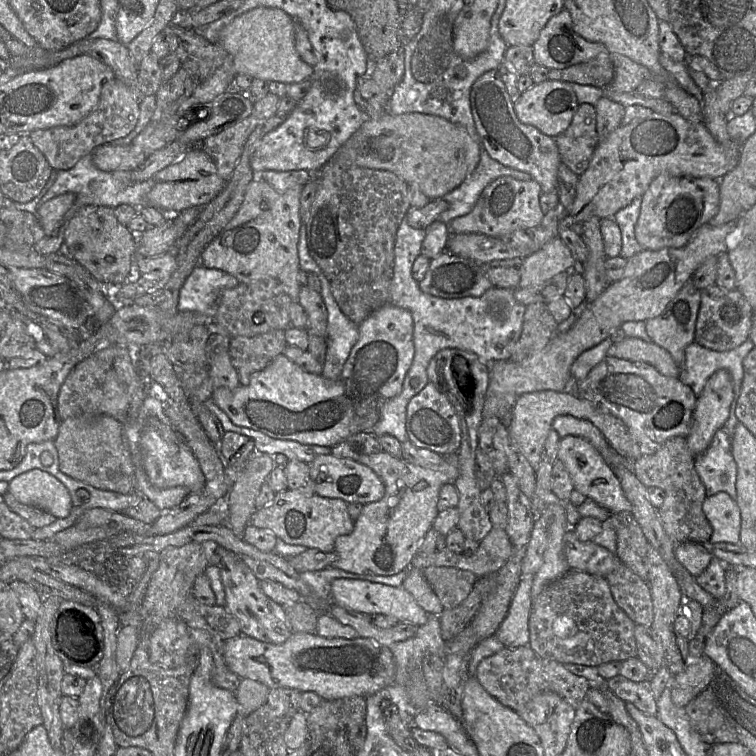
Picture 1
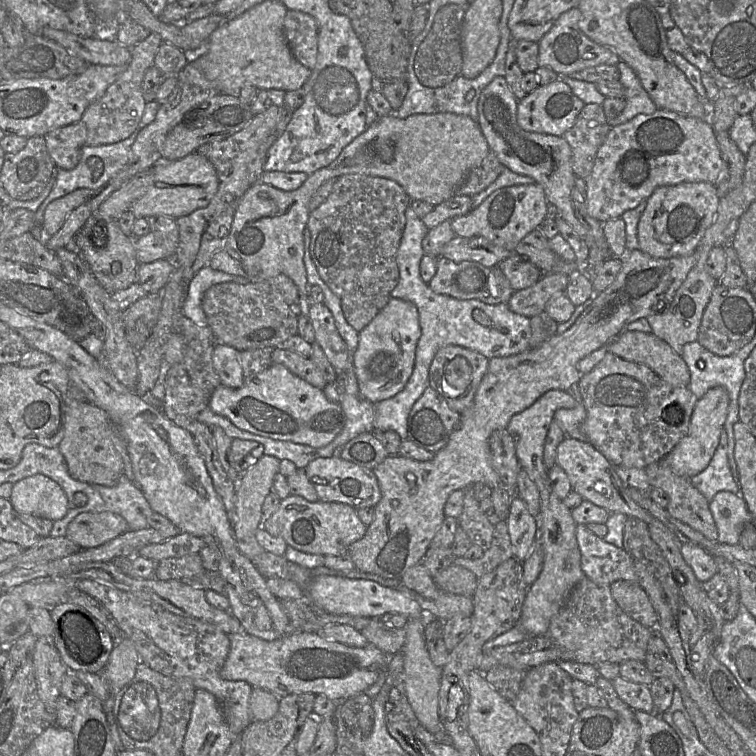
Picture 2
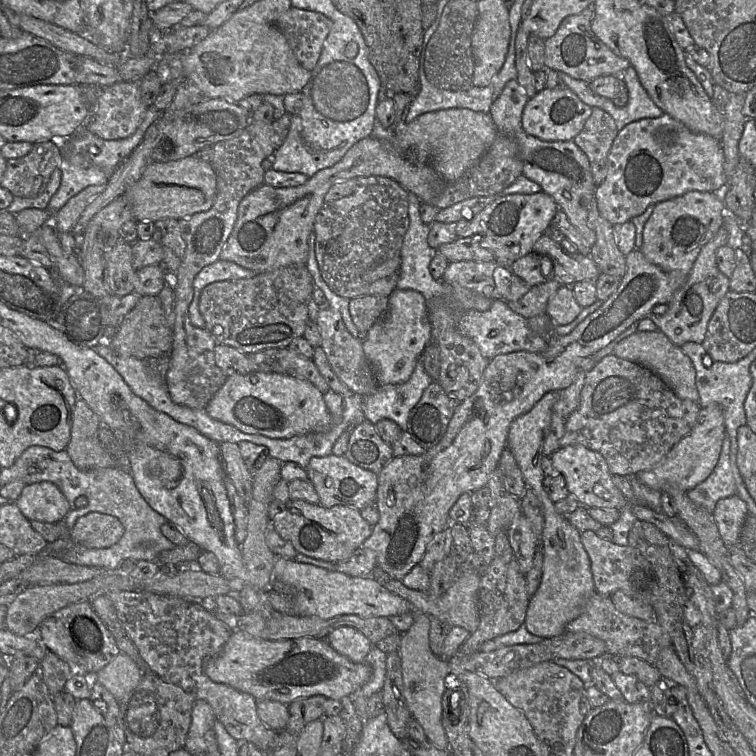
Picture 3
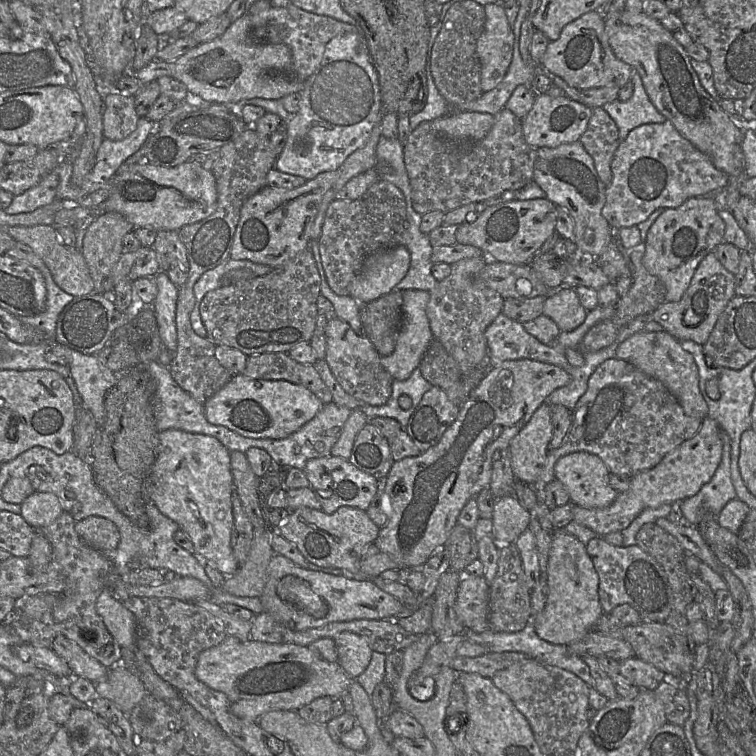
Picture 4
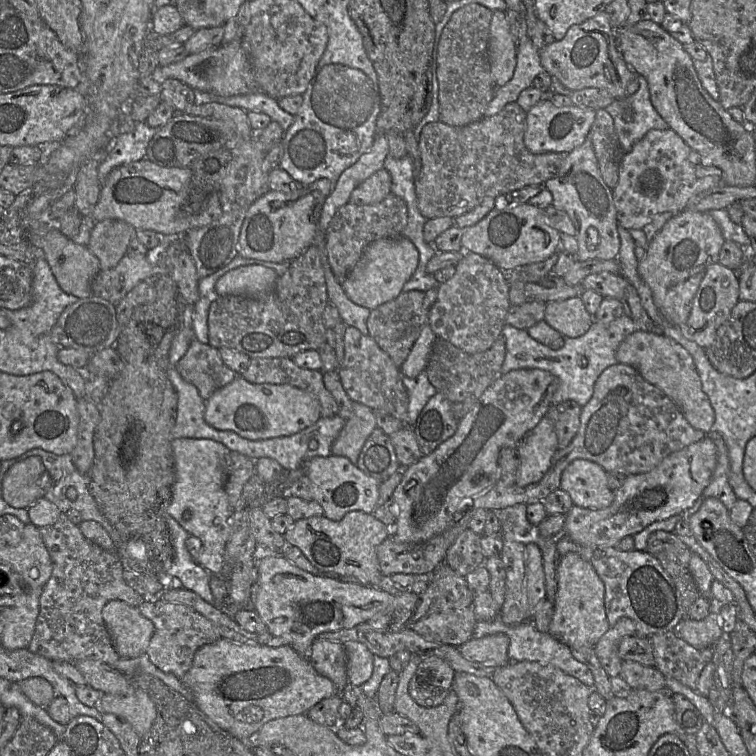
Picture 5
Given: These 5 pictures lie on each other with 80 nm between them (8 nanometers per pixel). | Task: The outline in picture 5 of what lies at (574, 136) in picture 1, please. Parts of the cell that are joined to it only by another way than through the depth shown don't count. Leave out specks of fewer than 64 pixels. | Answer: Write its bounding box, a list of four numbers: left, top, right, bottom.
[587,110,622,189]

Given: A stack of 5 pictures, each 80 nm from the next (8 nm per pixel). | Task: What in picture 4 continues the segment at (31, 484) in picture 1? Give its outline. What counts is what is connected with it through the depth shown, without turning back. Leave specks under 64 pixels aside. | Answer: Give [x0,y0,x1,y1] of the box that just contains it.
[20,491,63,529]

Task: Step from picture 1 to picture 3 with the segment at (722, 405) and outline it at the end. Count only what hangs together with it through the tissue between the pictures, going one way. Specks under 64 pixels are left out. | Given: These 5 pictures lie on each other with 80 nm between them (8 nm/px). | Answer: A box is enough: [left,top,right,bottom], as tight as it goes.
[637,404,724,493]

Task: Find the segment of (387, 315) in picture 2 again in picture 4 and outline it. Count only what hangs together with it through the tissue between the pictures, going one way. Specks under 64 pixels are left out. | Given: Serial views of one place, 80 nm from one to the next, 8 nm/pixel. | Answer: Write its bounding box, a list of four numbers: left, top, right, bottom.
[381,289,434,380]

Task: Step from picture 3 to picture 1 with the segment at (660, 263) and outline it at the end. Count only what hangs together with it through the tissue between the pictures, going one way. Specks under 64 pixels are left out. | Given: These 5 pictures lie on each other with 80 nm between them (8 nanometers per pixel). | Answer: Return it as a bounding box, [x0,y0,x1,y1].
[635,173,719,250]

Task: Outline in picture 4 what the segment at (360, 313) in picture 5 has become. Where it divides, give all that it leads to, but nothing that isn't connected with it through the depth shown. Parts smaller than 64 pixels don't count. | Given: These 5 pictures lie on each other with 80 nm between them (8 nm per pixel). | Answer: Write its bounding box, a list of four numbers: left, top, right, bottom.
[308,239,365,336]

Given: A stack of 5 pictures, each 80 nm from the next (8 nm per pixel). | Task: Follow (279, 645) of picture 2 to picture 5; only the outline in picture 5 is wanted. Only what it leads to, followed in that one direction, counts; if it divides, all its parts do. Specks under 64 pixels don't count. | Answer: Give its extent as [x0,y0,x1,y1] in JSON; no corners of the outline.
[181,638,339,742]

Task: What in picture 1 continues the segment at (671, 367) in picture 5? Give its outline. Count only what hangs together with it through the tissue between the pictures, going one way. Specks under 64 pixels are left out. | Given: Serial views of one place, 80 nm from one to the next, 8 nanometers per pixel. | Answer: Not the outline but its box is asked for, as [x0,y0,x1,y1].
[607,337,681,378]

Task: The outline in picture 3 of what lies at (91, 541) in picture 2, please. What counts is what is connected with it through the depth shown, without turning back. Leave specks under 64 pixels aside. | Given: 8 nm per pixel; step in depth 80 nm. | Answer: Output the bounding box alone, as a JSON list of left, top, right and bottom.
[69,512,124,548]

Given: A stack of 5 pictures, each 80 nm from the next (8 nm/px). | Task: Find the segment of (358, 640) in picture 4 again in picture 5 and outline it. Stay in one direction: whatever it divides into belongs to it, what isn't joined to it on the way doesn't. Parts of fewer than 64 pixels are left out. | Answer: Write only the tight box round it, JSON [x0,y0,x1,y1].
[344,641,374,687]

